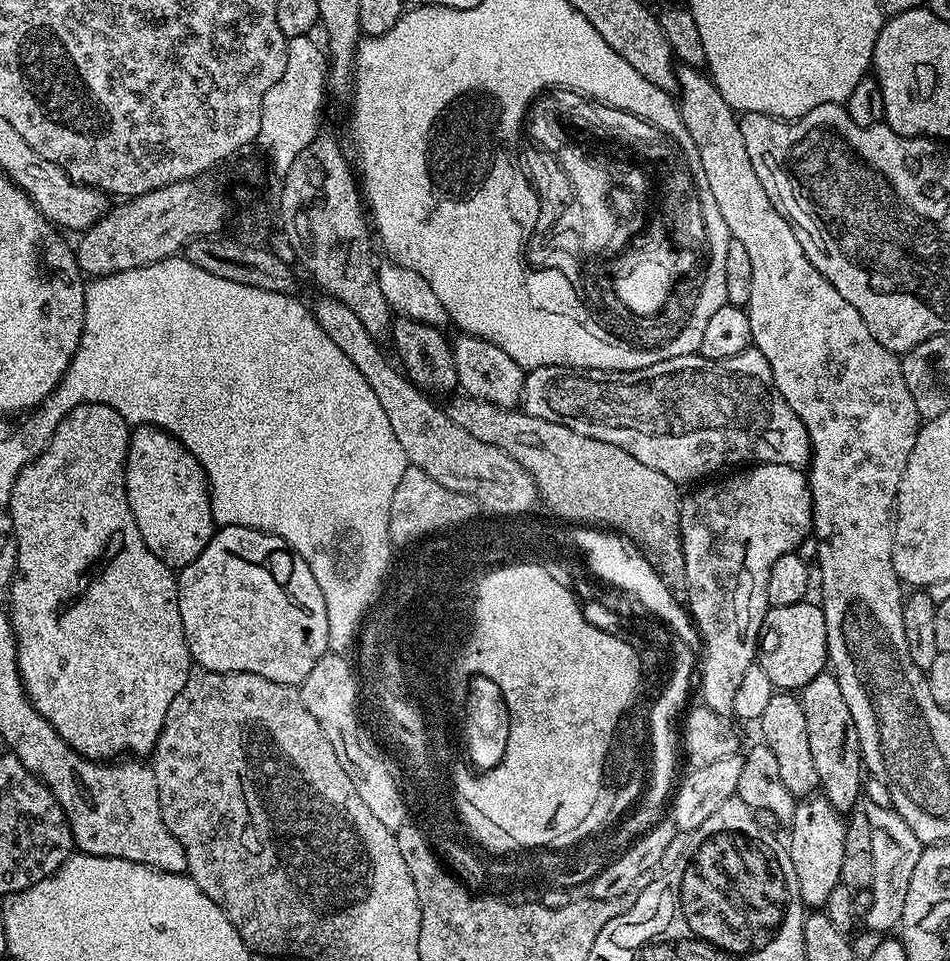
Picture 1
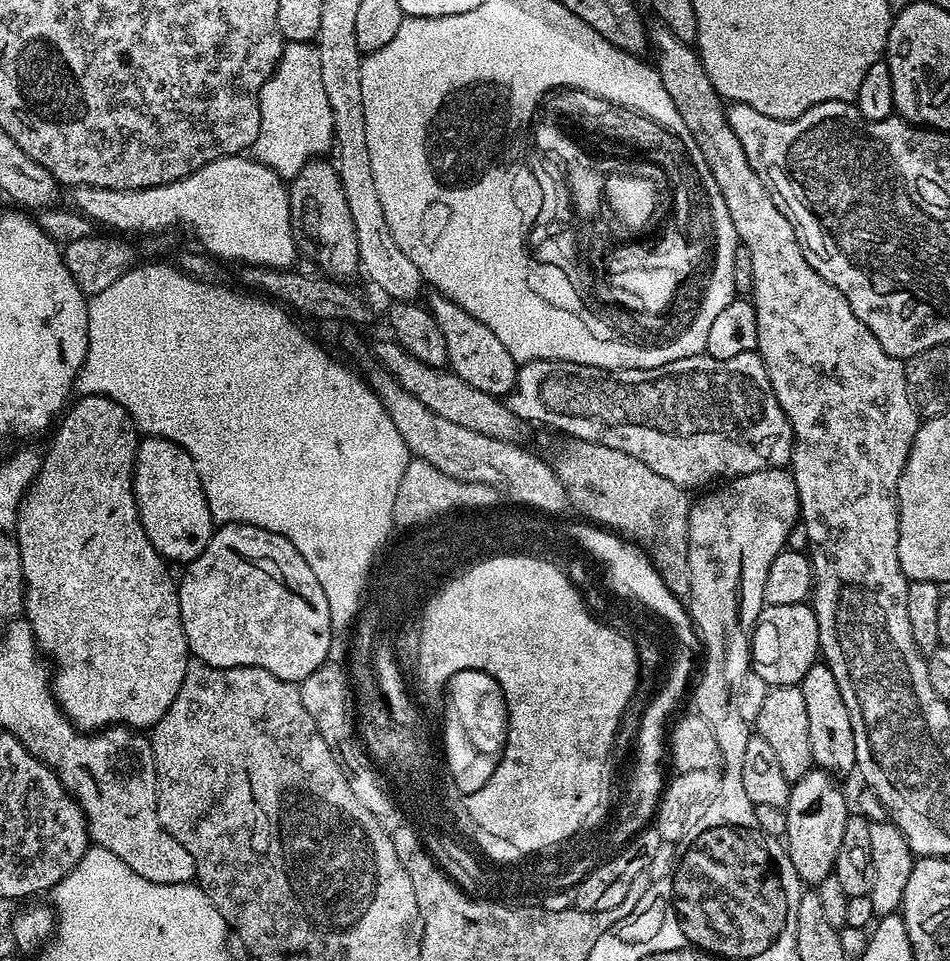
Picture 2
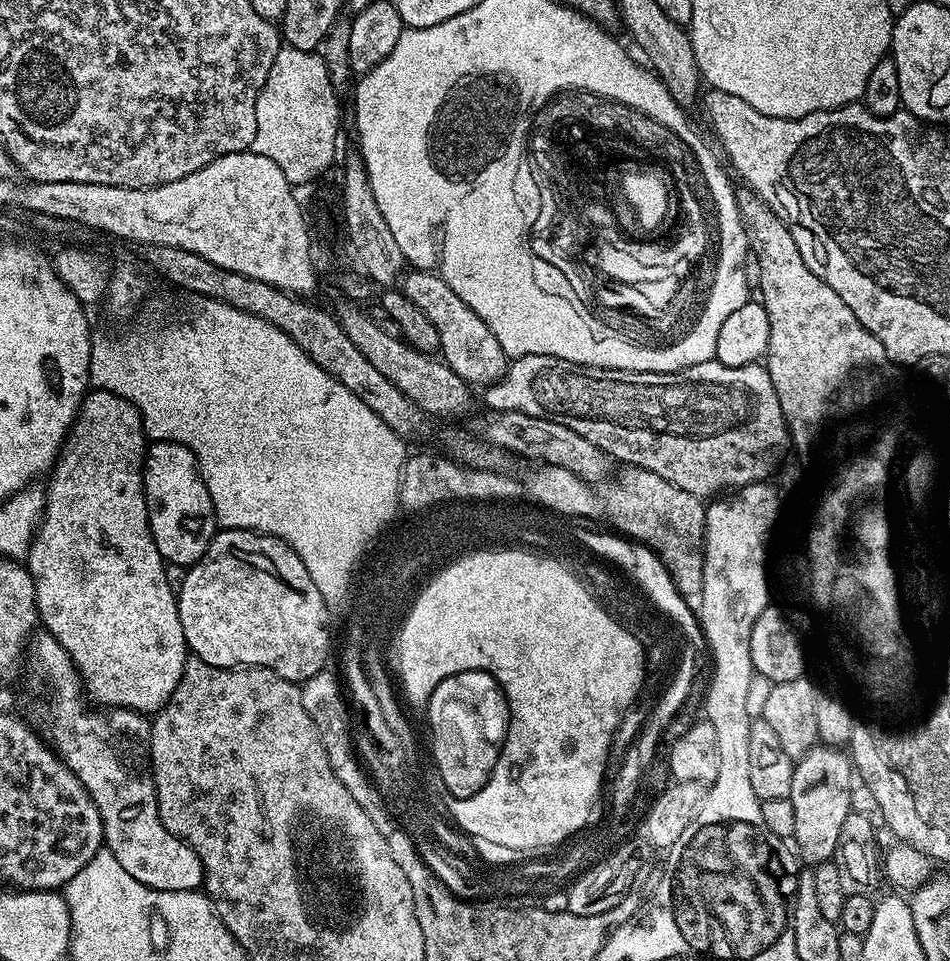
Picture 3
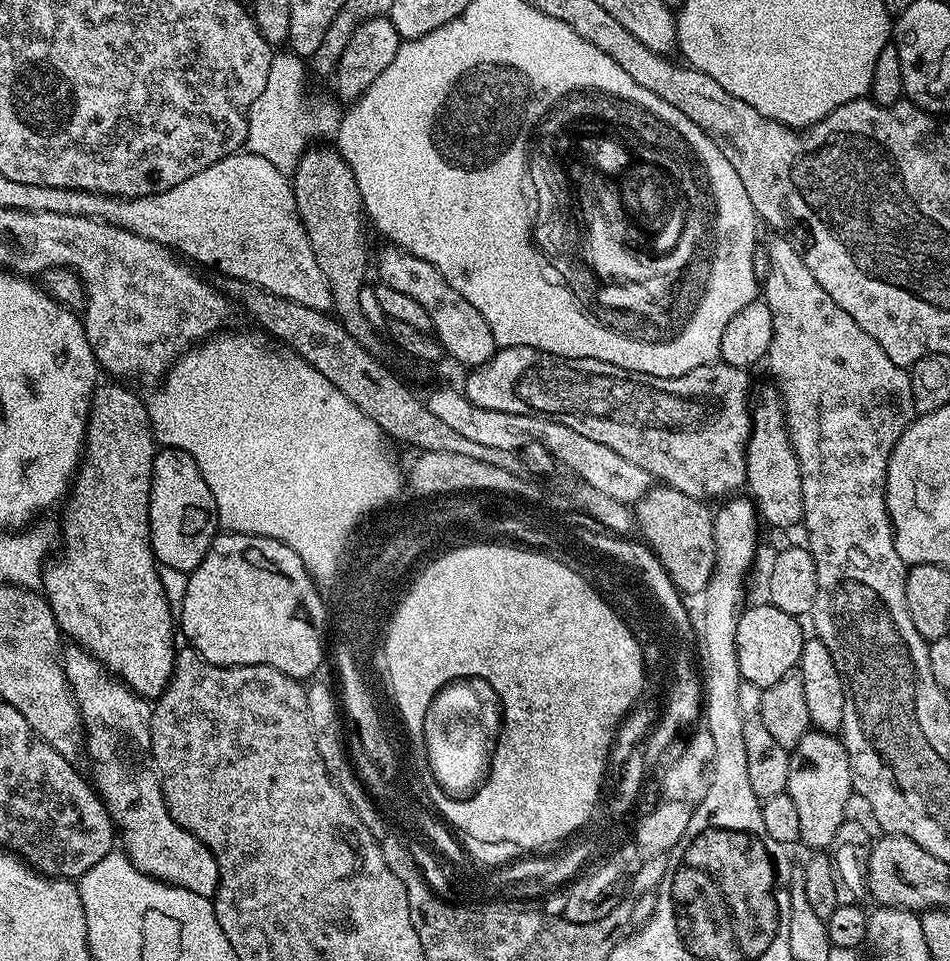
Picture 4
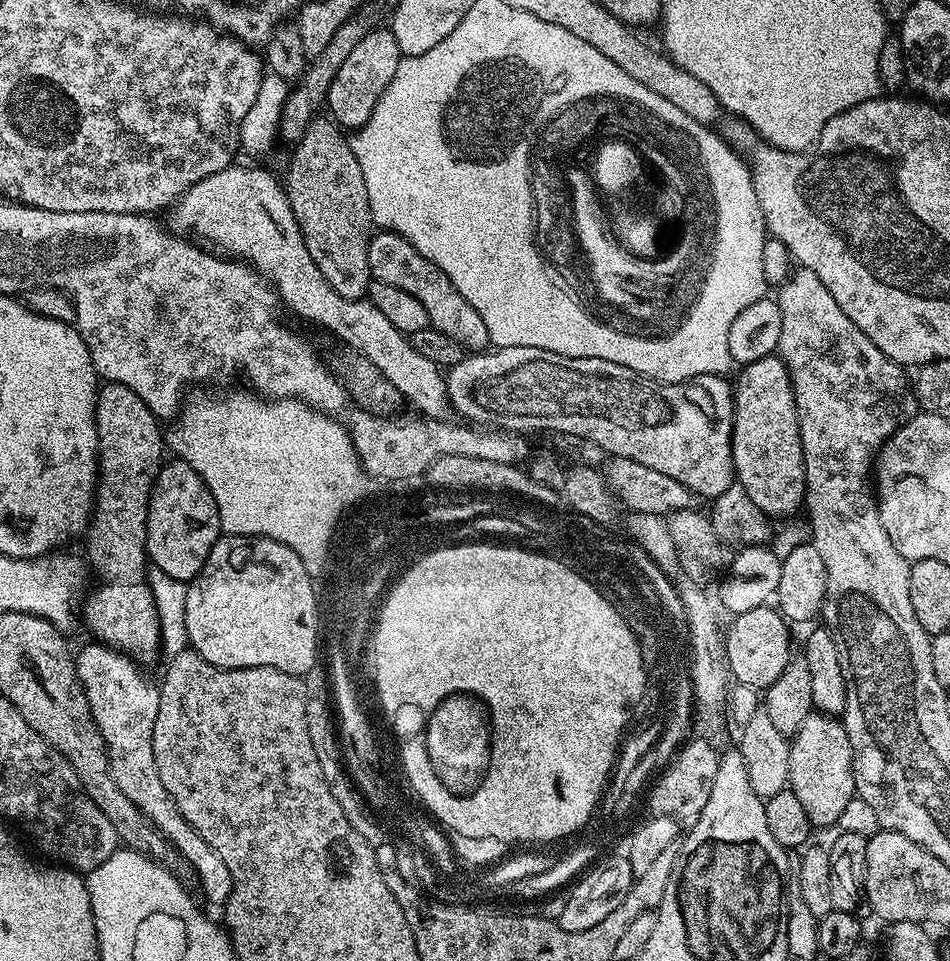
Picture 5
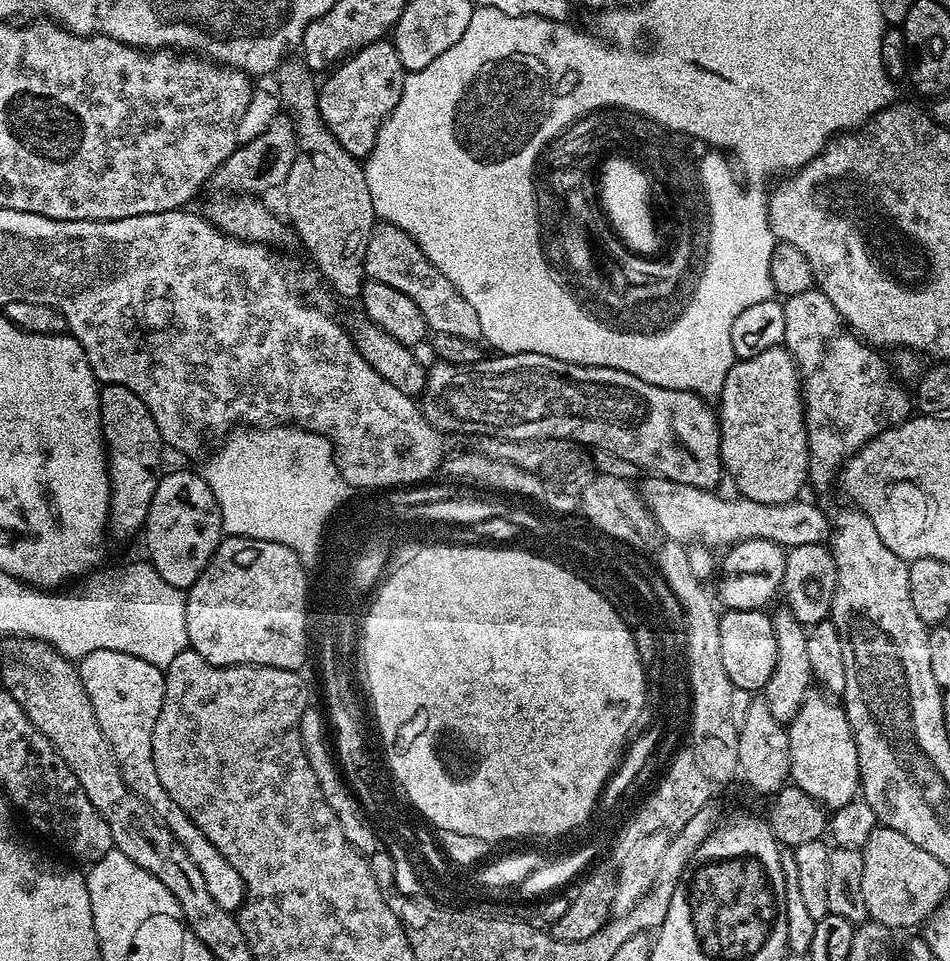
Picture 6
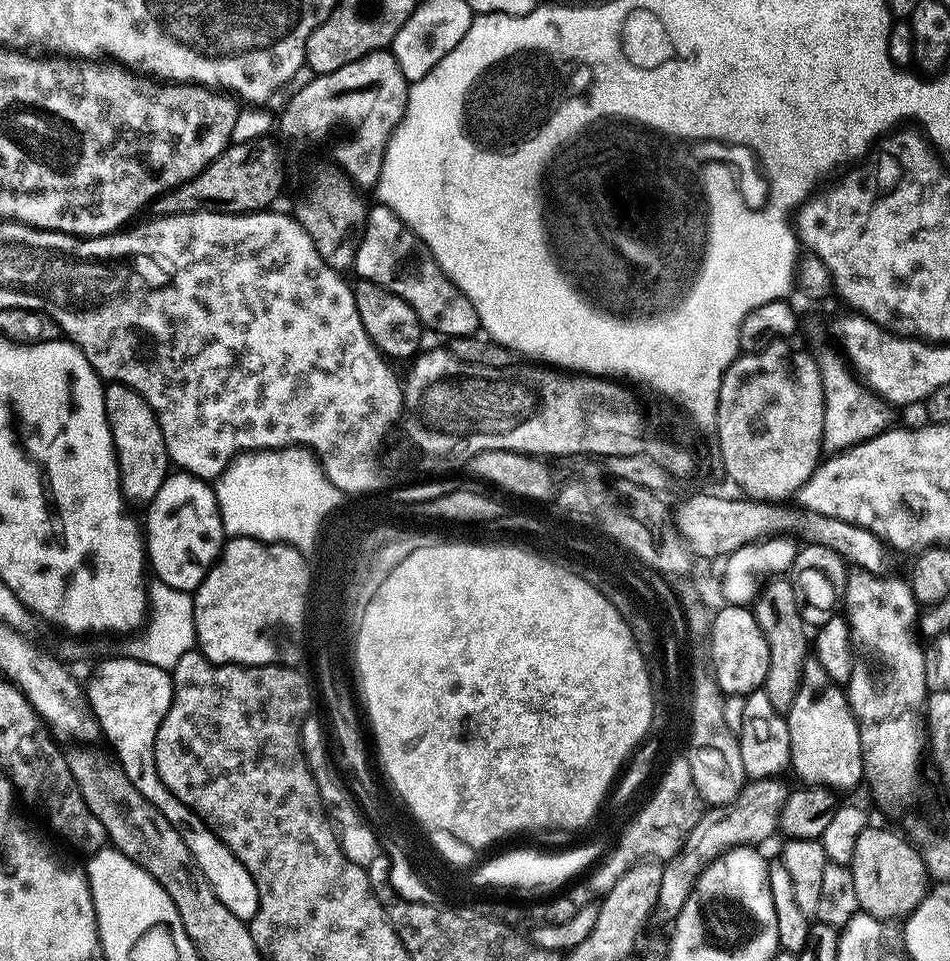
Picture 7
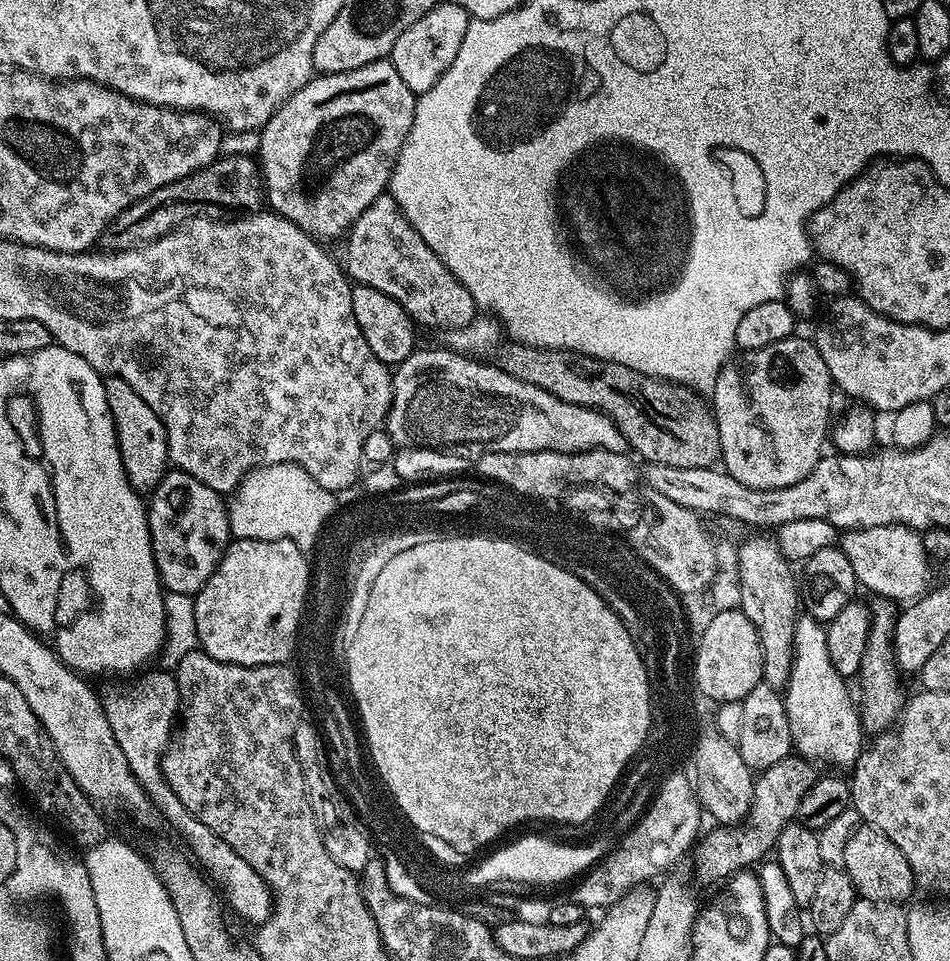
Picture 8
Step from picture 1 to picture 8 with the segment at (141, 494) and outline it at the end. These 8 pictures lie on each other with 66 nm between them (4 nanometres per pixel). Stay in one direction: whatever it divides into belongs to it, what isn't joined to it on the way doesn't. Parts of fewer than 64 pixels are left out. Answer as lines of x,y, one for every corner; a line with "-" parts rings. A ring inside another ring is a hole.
179,470
165,472
160,485
151,493
148,509
148,525
152,535
152,549
156,559
156,569
160,575
160,582
168,592
176,592
181,598
191,597
199,592
201,586
214,574
220,564
225,550
230,543
228,531
228,509
221,493
210,490
198,478

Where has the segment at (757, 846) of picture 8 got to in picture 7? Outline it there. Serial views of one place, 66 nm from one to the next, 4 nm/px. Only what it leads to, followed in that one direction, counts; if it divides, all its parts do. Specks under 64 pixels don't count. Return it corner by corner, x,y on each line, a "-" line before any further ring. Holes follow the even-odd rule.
780,778
748,780
735,802
705,811
694,826
694,830
690,830
679,854
663,865
664,873
660,879
662,890
655,911
657,917
669,915
668,917
675,918
682,910
688,895
692,893
697,878
723,852
741,846
760,846
763,845
763,840
777,835
782,806
786,806
786,798
790,791
789,785
784,785
782,781

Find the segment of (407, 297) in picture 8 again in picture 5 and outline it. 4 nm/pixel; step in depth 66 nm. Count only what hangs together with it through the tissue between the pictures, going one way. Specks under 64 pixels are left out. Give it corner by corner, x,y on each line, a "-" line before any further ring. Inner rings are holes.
377,231
370,242
370,274
378,282
390,282
390,286
398,286
398,290
406,290
413,298
418,298
422,306
426,306
428,323
433,328
442,330
451,340
458,342
466,350
484,350
489,347
486,322
482,322
478,310
454,290
454,282
430,262
430,258
422,258
406,238
397,232

